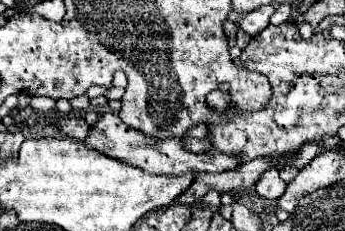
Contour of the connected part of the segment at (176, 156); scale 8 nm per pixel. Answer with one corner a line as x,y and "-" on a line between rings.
104,113
102,119
96,125
92,125
90,135
84,143
108,157
120,159
134,167
142,167
144,171
156,175
182,175
186,171
220,173
220,171
230,171
242,163
242,159
238,159
236,155
226,155
216,147
212,147
208,153
190,153
182,147
180,139
154,139
150,135
142,135
142,131
126,127
126,123
122,123
122,119
116,113

